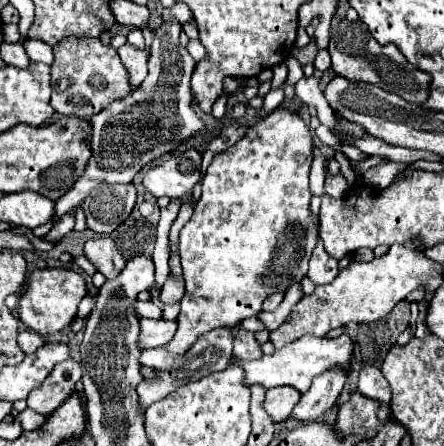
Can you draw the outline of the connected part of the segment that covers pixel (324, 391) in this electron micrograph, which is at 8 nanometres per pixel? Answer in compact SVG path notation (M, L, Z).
M332 369L328 373L322 373L320 377L316 377L316 381L312 381L312 387L308 389L308 393L304 393L302 399L298 401L298 405L294 407L292 417L302 423L316 421L340 397L344 379L346 379L344 371L338 371L338 369Z

